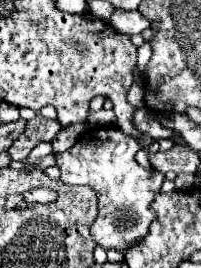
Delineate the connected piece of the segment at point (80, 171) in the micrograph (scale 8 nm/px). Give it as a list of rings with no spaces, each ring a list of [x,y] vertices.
[[[100,127],[90,129],[90,133],[84,133],[74,147],[56,155],[62,183],[88,183],[98,193],[98,217],[92,225],[92,237],[104,249],[114,247],[124,251],[134,241],[140,241],[154,221],[150,203],[160,191],[164,175],[142,169],[134,159],[138,149],[142,147],[134,135],[124,135],[118,127]]]

